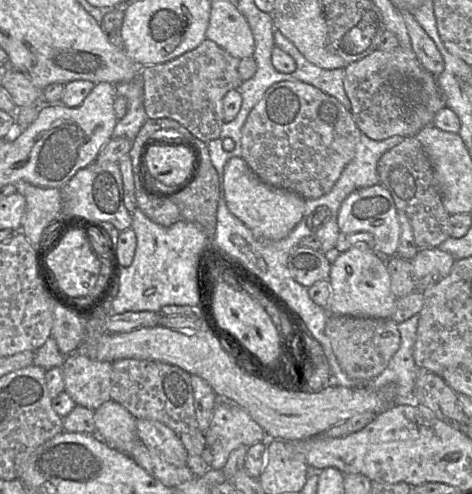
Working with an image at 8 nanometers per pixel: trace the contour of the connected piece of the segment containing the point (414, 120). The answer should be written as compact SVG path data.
M397 47L396 49L392 51L382 51L380 49L375 50L368 56L364 57L363 59L353 62L351 64L348 64L345 67L345 77L344 77L344 90L350 100L351 103L351 114L352 117L357 124L358 128L360 131L365 134L367 137L371 138L372 140L375 141L382 141L385 140L391 136L394 135L400 135L403 137L411 137L411 136L416 136L417 133L426 125L431 125L433 124L433 120L435 115L437 114L438 111L440 111L444 106L444 99L441 94L441 91L438 87L438 93L436 94L428 94L421 86L420 80L422 79L422 71L427 71L423 68L421 65L420 61L416 57L416 54L412 50L412 48L403 48L403 47Z

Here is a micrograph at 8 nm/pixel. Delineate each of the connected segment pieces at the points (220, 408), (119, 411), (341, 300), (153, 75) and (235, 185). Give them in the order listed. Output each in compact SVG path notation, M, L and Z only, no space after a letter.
M219 398L204 436L212 453L210 468L216 470L224 467L229 454L237 447L250 447L258 442L267 443L268 438L248 412Z
M110 399L94 411L94 434L111 447L131 455L134 440L139 440L136 420L127 409Z
M358 242L339 254L331 264L328 280L331 296L326 309L329 314L382 319L392 317L397 298L391 291L390 274L385 258L365 242Z
M205 39L195 49L175 59L141 66L143 104L148 118L171 118L204 142L218 138L224 123L223 98L229 90L238 89L242 83L239 63L240 59Z
M242 157L230 158L224 166L224 197L229 211L239 218L256 238L280 240L301 221L305 200L295 192L262 181Z

